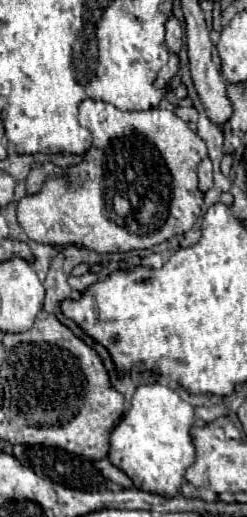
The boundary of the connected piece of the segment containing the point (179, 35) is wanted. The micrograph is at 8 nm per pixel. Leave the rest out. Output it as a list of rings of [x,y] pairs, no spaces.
[[[171,16],[167,20],[165,28],[167,28],[167,48],[177,54],[181,50],[181,44],[183,44],[183,26],[175,16]]]

